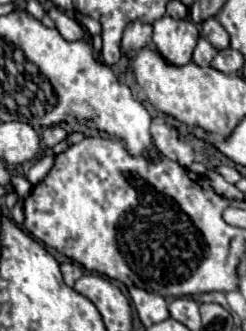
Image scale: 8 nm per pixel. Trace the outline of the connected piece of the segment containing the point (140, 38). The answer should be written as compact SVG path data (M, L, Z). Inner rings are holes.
M140 21L128 23L122 35L122 51L124 53L136 53L144 47L152 47L152 27Z

